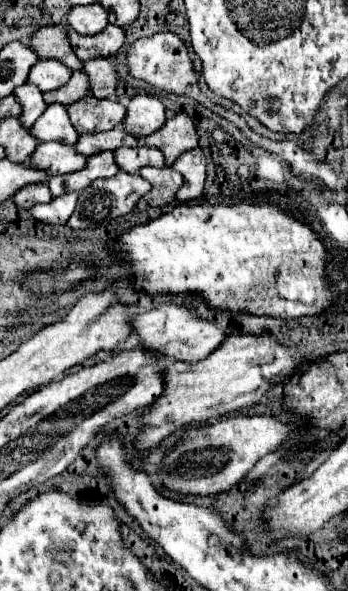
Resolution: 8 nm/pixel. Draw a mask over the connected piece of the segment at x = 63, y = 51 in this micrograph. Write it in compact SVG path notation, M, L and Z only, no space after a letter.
M46 26L44 30L38 30L34 38L30 40L30 46L38 50L40 58L58 58L72 70L82 70L82 60L74 54L68 38L68 26Z

